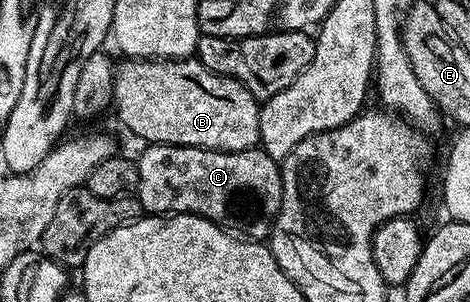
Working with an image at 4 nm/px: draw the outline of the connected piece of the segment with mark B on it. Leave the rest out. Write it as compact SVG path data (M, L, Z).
M130 57L122 60L114 68L114 110L119 110L119 119L136 135L139 139L144 139L144 144L153 143L172 143L178 147L204 147L207 151L250 151L260 146L259 141L259 108L260 100L249 93L236 79L230 79L227 75L213 73L204 63L199 62L198 58L188 57L185 59L168 59L166 61L148 61L146 59L133 59Z

